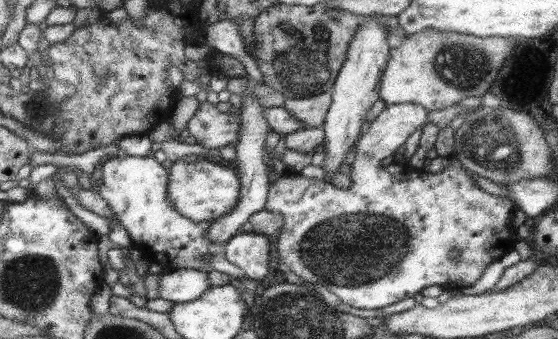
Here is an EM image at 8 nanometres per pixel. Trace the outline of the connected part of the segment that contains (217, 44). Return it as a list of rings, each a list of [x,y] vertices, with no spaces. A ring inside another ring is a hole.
[[[230,20],[217,21],[204,29],[202,33],[204,43],[210,50],[218,54],[227,55],[237,59],[247,73],[247,78],[252,82],[262,83],[263,77],[257,68],[253,56],[248,56],[243,50],[242,42],[238,37],[238,25]]]

